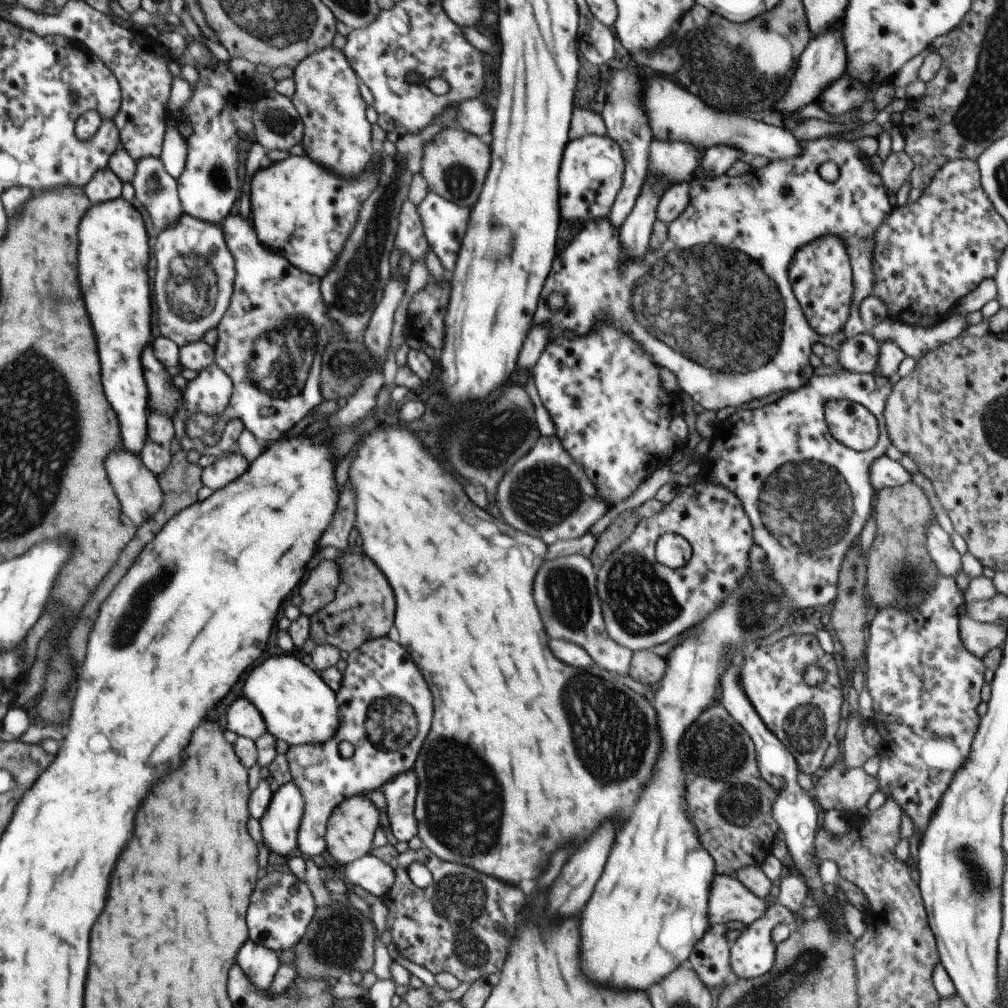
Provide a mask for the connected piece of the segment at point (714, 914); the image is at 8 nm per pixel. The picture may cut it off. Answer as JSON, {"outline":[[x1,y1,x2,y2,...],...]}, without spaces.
{"outline":[[714,875,709,894,708,922,726,924,738,920,749,925,767,912,768,904,730,875]]}

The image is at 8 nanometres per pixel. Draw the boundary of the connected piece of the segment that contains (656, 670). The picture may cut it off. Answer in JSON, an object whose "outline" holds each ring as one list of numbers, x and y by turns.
{"outline":[[644,649,633,653,628,676,631,681,656,684,662,680,664,670,666,670,664,658]]}

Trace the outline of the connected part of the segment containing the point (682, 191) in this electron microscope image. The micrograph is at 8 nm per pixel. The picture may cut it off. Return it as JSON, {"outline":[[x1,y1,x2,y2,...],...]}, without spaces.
{"outline":[[691,180,674,183,662,195,657,208,657,220,669,225,679,214,682,214,691,201]]}

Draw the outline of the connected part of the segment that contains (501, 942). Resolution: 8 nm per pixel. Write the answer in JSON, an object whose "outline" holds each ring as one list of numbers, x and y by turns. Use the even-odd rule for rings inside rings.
{"outline":[[424,846,419,850,408,849,400,853,390,866,394,869,395,881,383,899,383,904,388,908,386,930,391,934,401,956,427,968,434,975,450,972,460,982,473,983,479,978,498,974,502,970,512,942,510,938,516,932,516,916,522,910,522,904,526,904,526,896,520,888,506,886,469,866,442,860],[414,861,420,861,430,869,433,876,430,886,418,888,408,878,408,865],[498,924,504,926,504,932,496,930]]}

